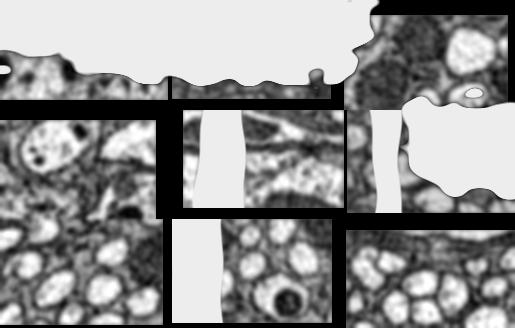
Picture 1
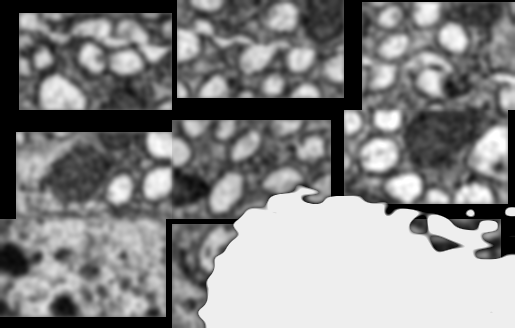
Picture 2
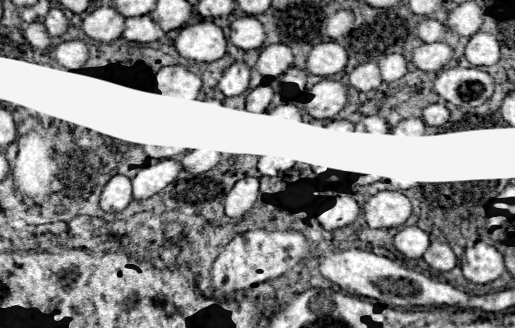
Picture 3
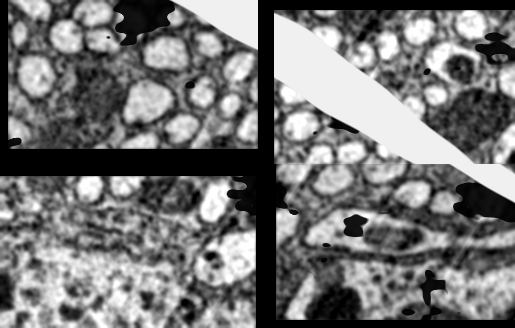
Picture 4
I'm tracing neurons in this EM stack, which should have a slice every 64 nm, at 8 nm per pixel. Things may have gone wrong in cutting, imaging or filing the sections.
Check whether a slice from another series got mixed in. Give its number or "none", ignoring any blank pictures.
none

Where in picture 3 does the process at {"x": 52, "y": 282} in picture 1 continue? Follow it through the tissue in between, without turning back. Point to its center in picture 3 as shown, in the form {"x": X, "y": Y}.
{"x": 277, "y": 60}

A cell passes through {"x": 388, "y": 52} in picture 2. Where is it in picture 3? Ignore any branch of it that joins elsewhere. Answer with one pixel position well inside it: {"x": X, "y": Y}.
{"x": 431, "y": 58}

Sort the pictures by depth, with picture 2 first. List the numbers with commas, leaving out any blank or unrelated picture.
2, 1, 4, 3

